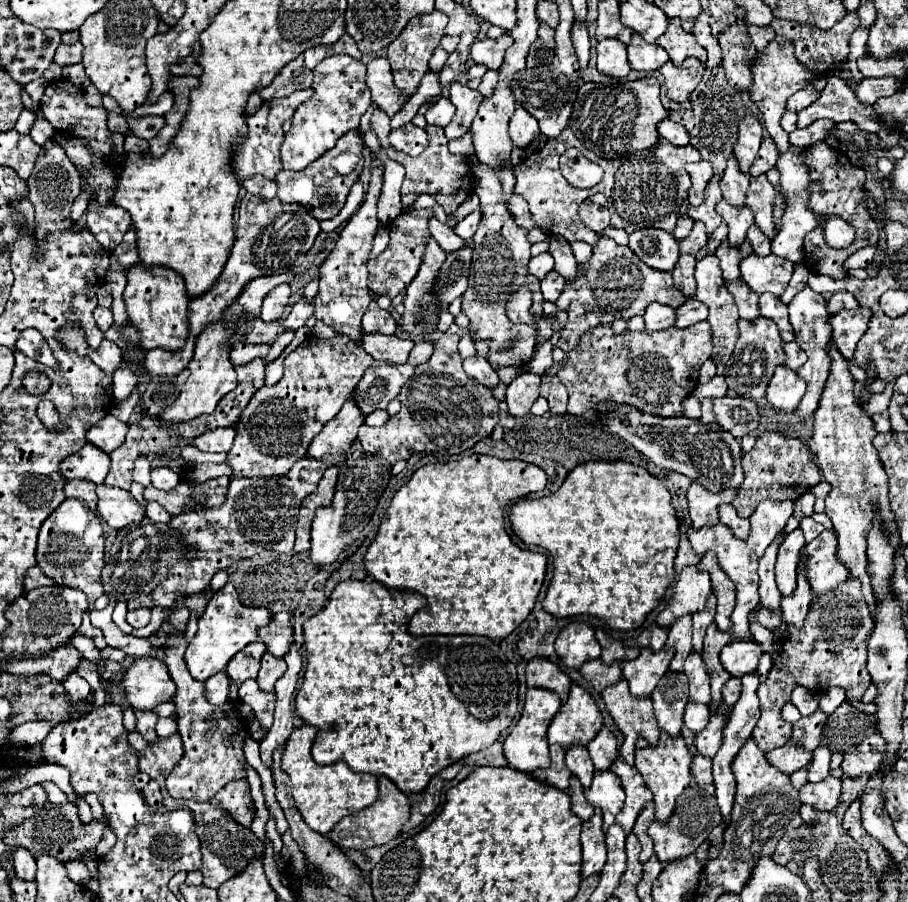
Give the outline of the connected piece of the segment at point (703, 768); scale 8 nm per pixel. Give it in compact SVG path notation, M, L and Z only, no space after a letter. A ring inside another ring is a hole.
M695 755L693 763L691 763L691 773L695 777L695 783L705 789L709 795L715 793L715 785L713 785L713 775L711 775L711 759L703 757L703 755Z

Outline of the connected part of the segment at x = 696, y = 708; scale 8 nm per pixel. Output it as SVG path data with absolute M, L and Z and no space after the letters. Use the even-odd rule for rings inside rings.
M689 701L685 707L685 715L683 715L683 723L693 731L699 733L701 729L705 729L705 725L709 723L709 707L703 703L693 703Z

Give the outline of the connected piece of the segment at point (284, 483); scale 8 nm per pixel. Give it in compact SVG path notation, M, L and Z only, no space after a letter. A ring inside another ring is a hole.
M305 457L297 461L297 465L293 465L293 469L289 469L285 477L257 477L257 479L231 477L227 499L221 507L205 511L189 511L171 517L167 525L173 525L177 533L185 533L185 537L189 537L189 545L193 545L199 553L197 557L193 557L193 561L173 565L173 569L169 569L169 577L151 591L151 599L149 595L137 595L129 599L127 601L129 611L139 607L153 609L157 605L171 607L177 593L187 595L201 593L209 587L213 575L219 573L221 569L227 569L231 561L253 557L261 549L271 549L279 553L293 551L295 525L301 501L315 491L325 469L327 469L325 463Z

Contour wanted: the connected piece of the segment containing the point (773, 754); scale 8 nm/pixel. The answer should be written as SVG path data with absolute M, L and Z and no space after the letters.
M789 739L783 747L769 751L765 757L767 757L767 761L769 761L771 765L775 765L775 767L781 769L783 773L791 775L791 773L807 767L807 765L811 763L813 753L807 751L807 749L801 749L801 745L797 745L795 741Z

